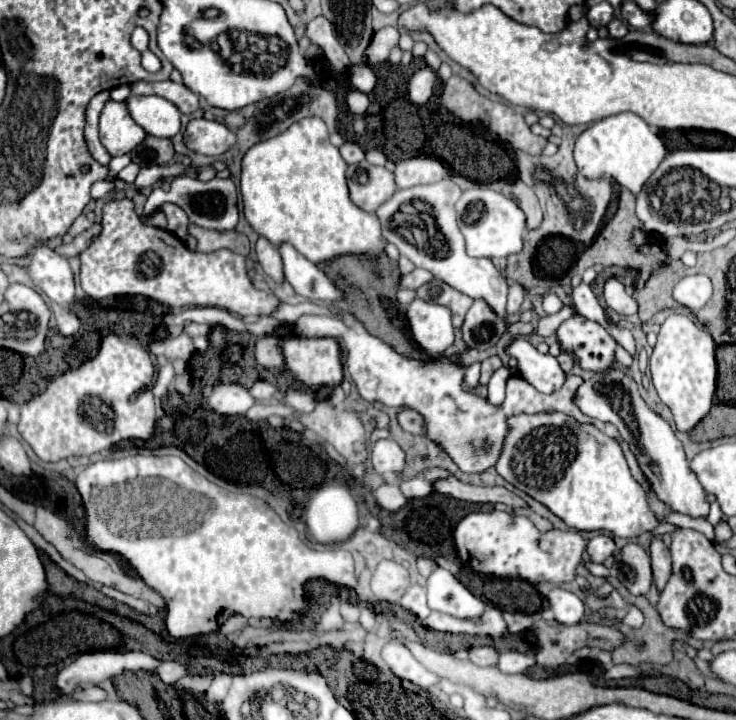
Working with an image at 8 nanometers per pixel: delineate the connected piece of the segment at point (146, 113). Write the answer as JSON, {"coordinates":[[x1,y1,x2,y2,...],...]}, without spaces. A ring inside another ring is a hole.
{"coordinates":[[131,95,127,99,127,109,133,121,141,125,149,135,173,137,181,129,179,109,167,99,161,99,157,95,147,95,147,97]]}

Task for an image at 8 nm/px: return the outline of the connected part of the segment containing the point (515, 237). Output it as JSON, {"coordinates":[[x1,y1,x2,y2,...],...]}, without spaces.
{"coordinates":[[475,185,463,191,461,199,455,205,457,223,467,243,467,253,471,257,509,257,523,249,523,233,525,233,525,213,523,209,503,193,491,191,485,185]]}

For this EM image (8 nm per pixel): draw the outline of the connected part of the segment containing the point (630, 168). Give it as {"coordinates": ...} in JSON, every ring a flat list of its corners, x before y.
{"coordinates":[[625,111,605,117,585,129,575,143,575,163,579,171,589,179,611,179,621,187,627,187,635,195,665,159,667,149,659,135,635,113]]}

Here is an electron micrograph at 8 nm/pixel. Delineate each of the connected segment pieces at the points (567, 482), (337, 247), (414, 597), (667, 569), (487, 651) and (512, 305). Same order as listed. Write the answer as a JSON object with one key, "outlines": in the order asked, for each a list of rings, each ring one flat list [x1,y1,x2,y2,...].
{"outlines":[[[559,411,511,415,507,423,509,431,495,463,497,473,517,489,547,505,567,523,567,527,635,539,643,531,653,531,659,523,675,523,703,533,709,541,715,539,715,527,703,519,671,513,659,521,649,507,641,483,633,479,619,441,607,437,597,427,577,423,573,417]],[[311,117,293,123,285,133,251,147,243,157,241,197,245,205,245,219,261,237,269,239,275,247,289,243,315,265,329,263,341,255,367,255,369,259,377,259,385,251,387,243,381,235,381,223,377,215,361,211,349,199,345,169,347,163,345,159,341,159,339,149,329,143,327,125,321,119]],[[413,585,403,597,401,597,401,605,405,609,409,609,411,613,415,613,419,619,427,617,431,613,431,609,425,603,425,589,419,585]],[[661,539,651,541,651,567,653,567,653,579,657,583,657,589,661,591,671,575,671,553]],[[471,647,469,659,481,667,493,667,499,661,499,653,495,651,495,647]],[[513,283,513,285,509,287,509,295,507,295,507,313,509,313,509,315,519,313,521,303,523,303,523,297,525,297,523,285,521,285,521,283]]]}

